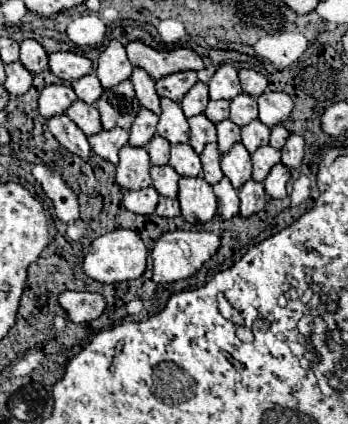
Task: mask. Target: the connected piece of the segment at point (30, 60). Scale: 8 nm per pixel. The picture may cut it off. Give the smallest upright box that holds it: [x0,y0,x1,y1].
[21,39,49,75]

